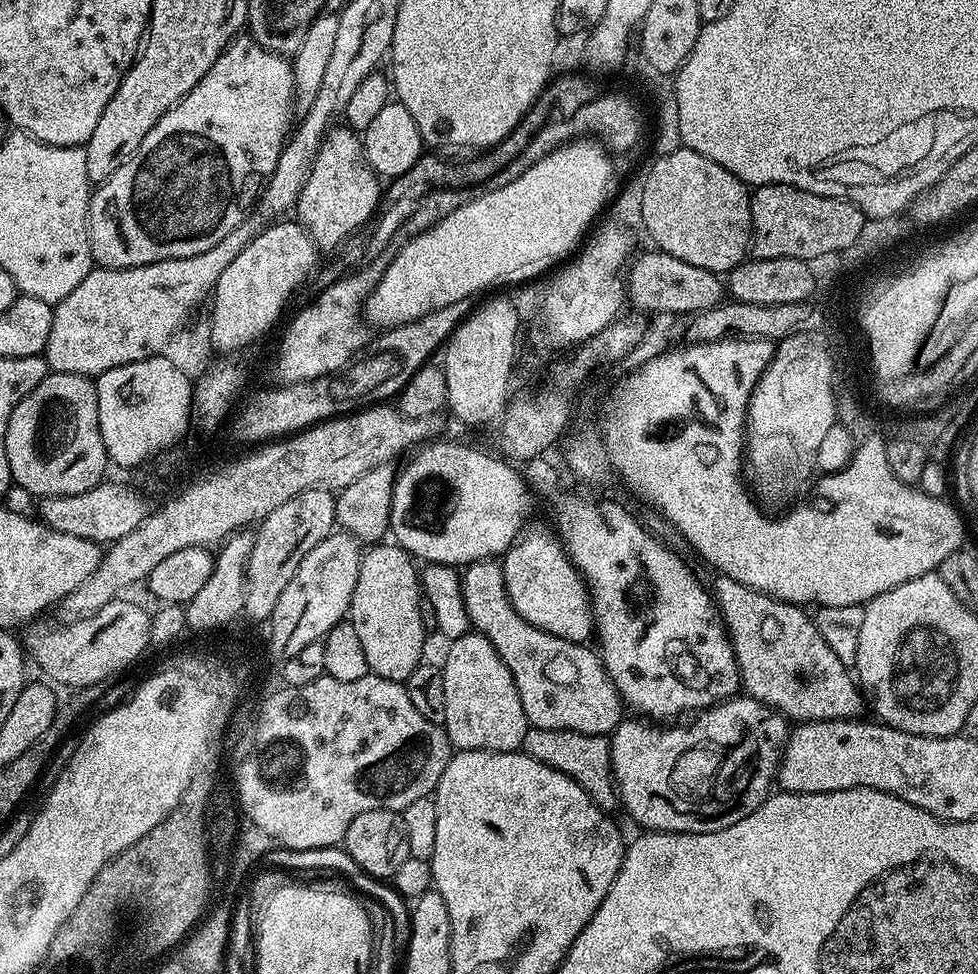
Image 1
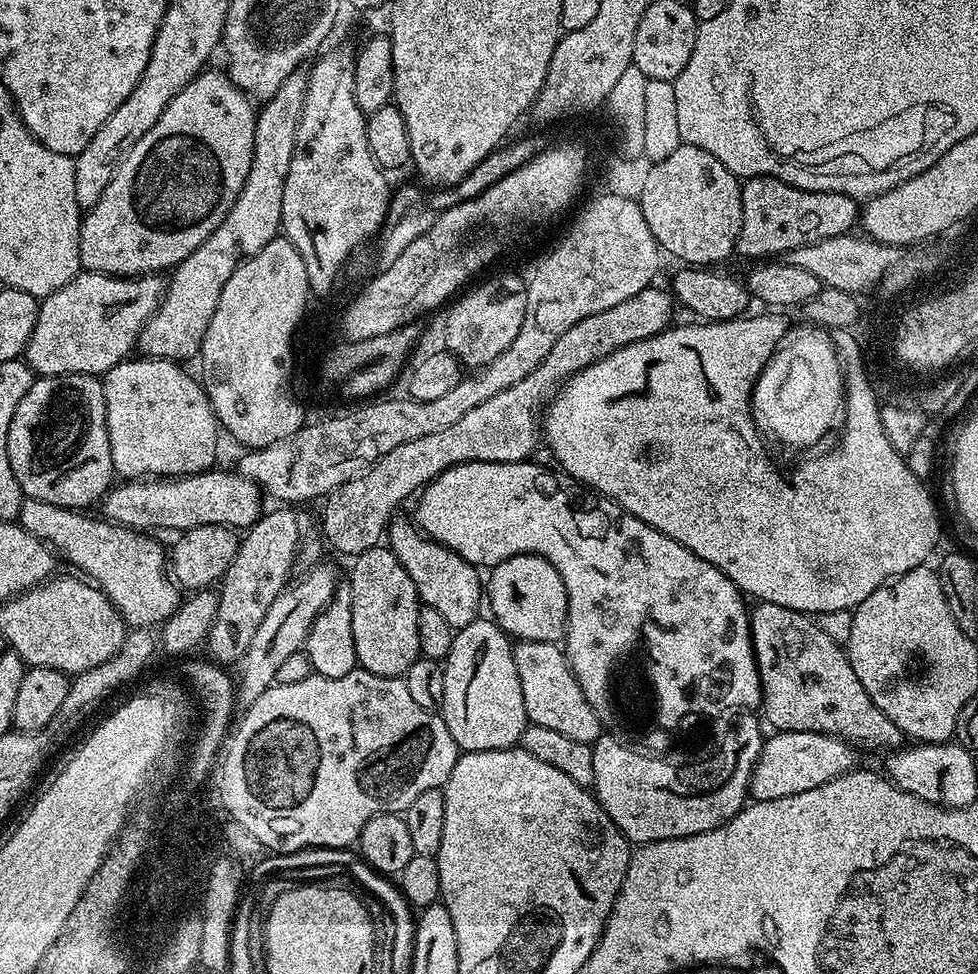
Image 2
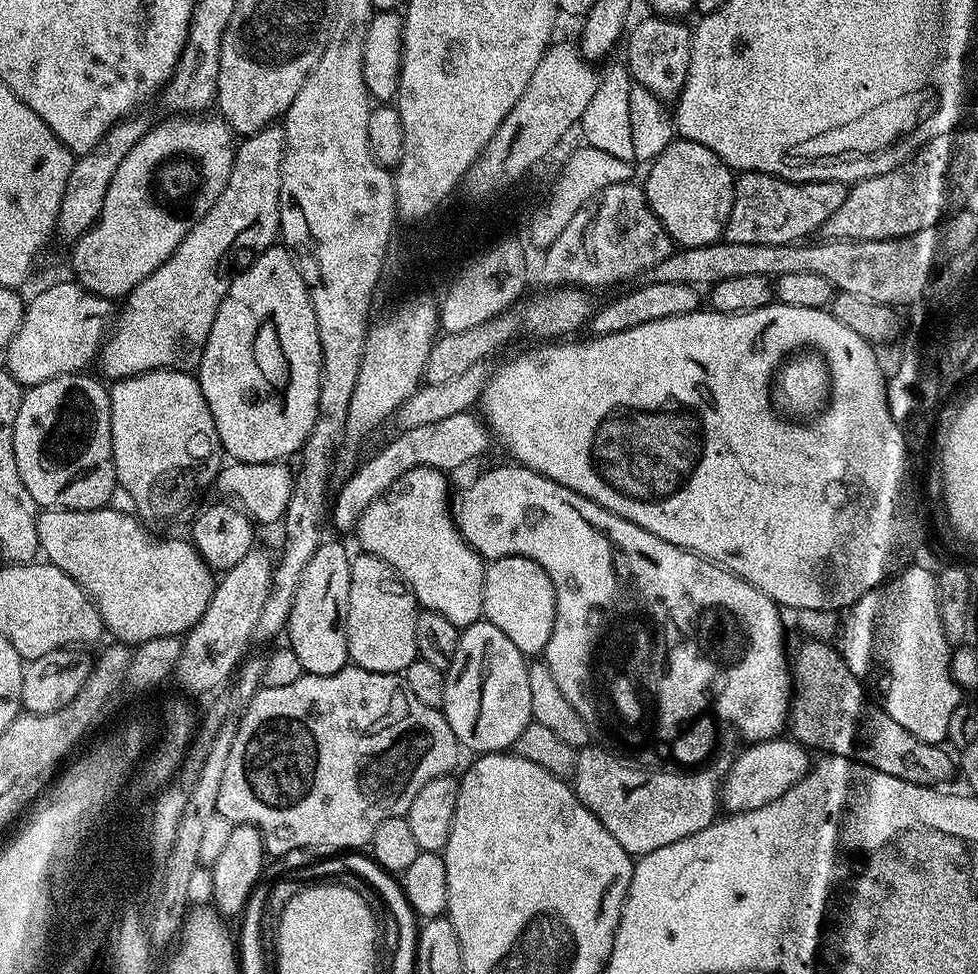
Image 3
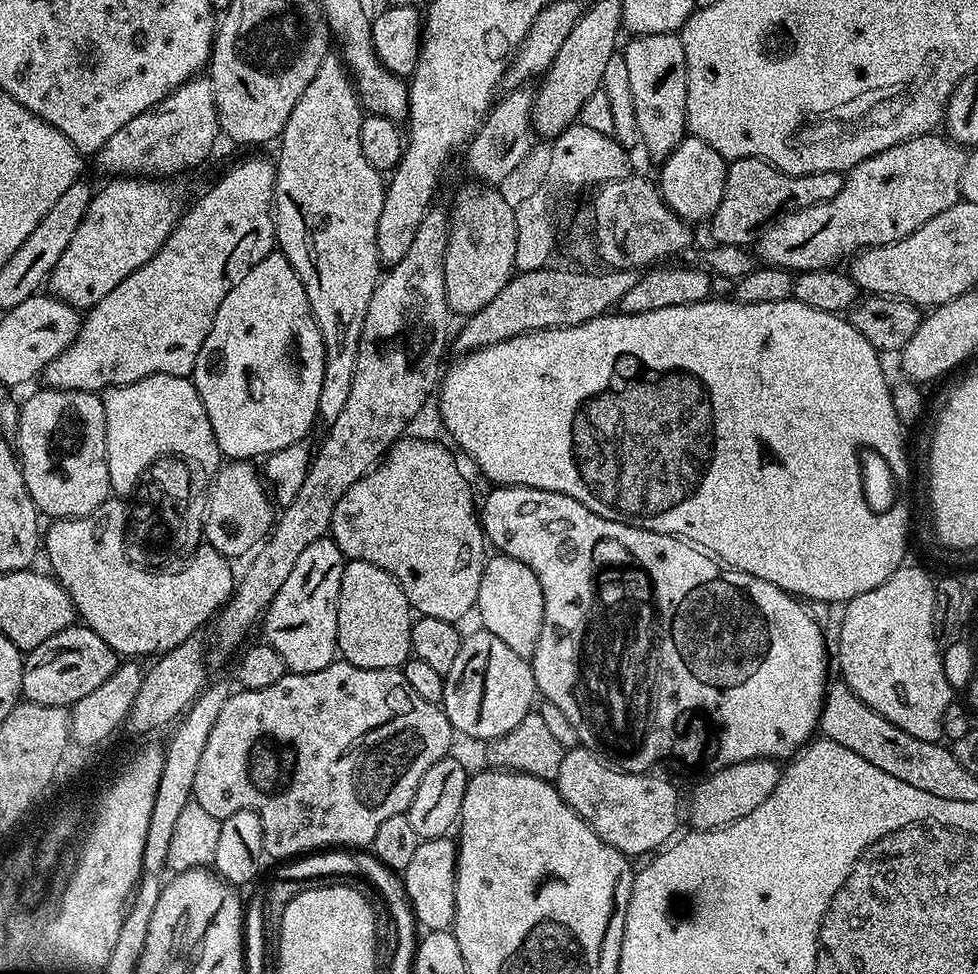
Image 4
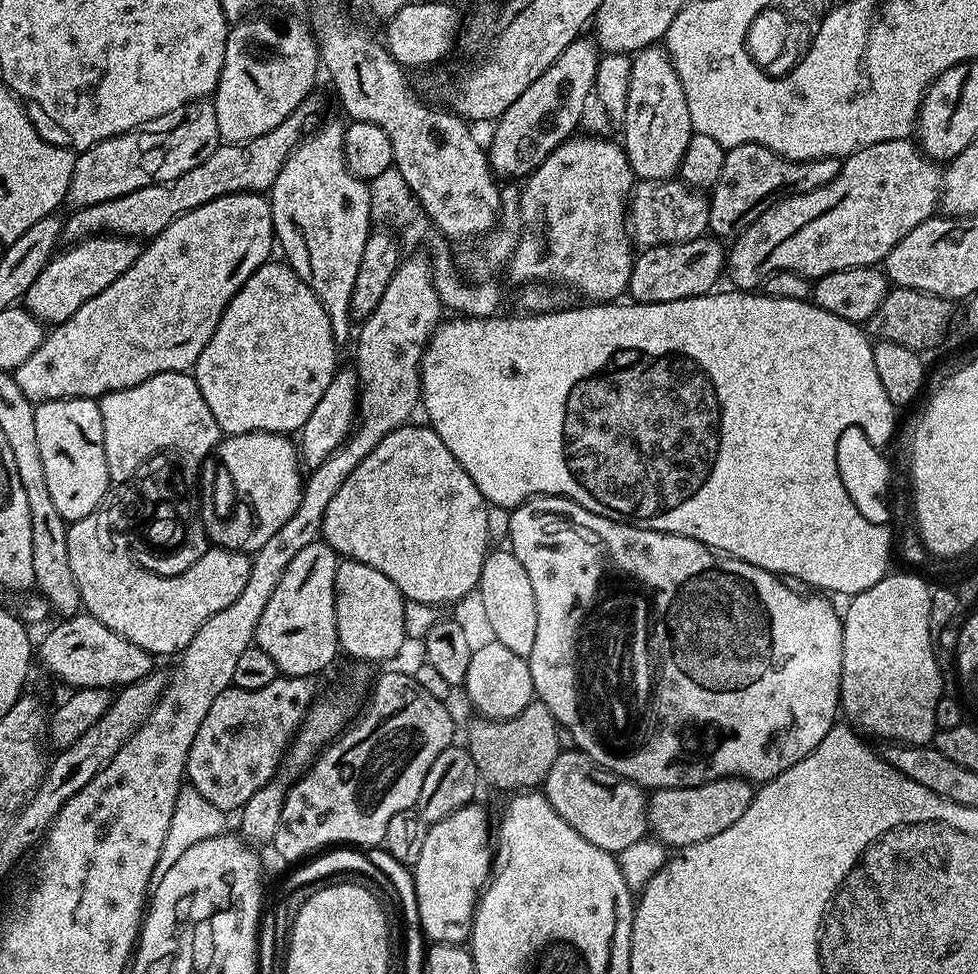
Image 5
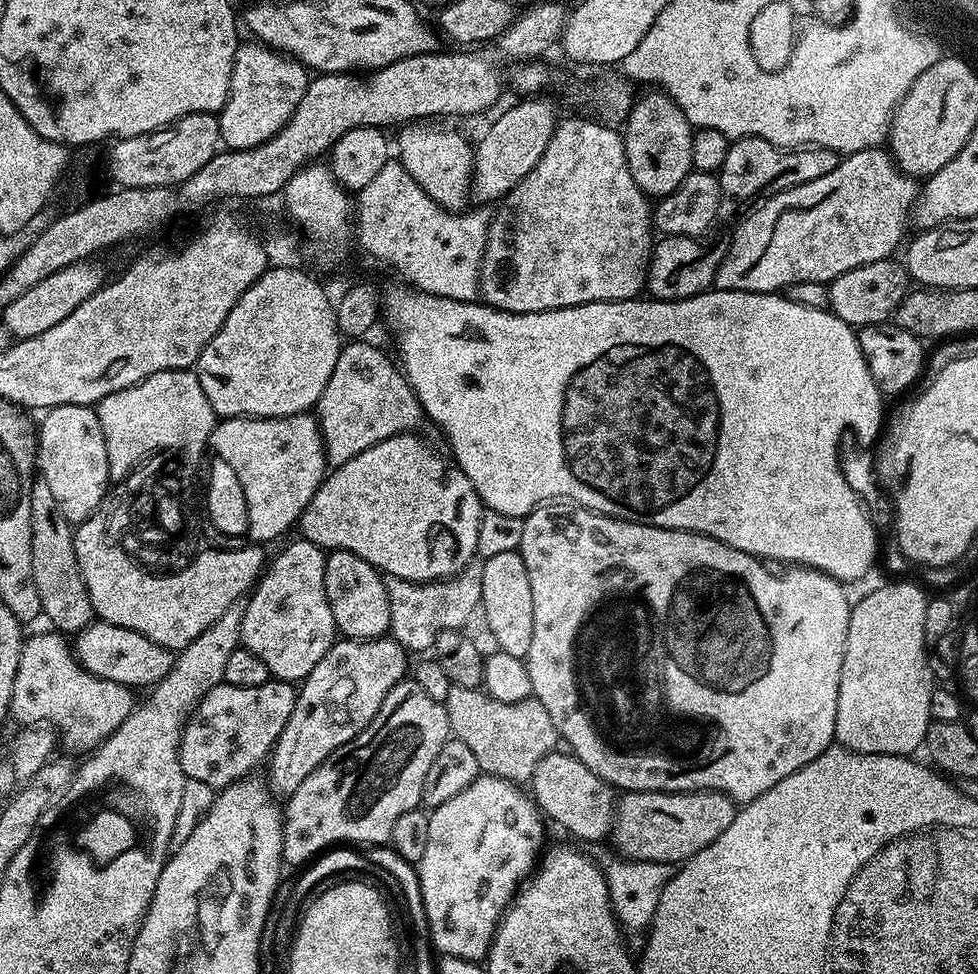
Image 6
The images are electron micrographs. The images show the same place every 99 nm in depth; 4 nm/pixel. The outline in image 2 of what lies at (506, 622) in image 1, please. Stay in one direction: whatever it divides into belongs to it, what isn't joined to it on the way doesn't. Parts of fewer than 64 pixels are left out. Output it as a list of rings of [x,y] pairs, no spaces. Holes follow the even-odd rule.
[[[521,640],[513,647],[512,653],[514,666],[518,666],[518,682],[522,682],[522,702],[526,702],[529,721],[558,730],[558,734],[566,734],[566,738],[574,738],[574,742],[595,744],[602,735],[602,725],[590,702],[586,702],[582,686],[578,686],[565,649],[559,643]]]

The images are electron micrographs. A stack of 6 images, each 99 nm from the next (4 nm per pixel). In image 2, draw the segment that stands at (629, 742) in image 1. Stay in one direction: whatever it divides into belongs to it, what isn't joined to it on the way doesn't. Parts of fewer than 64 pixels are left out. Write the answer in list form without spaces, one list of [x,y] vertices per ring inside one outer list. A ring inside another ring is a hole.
[[[602,734],[592,745],[594,754],[594,778],[590,788],[594,793],[596,800],[606,810],[606,814],[618,826],[620,833],[624,835],[629,842],[636,846],[653,844],[659,840],[677,840],[686,838],[694,834],[709,832],[715,828],[724,827],[724,816],[734,818],[746,807],[746,801],[749,799],[748,782],[751,777],[741,773],[733,780],[733,785],[723,788],[723,791],[716,792],[715,796],[704,796],[704,800],[676,800],[676,795],[671,793],[668,784],[671,772],[664,765],[658,764],[652,760],[643,760],[643,751],[636,750],[631,752],[624,744],[619,744],[615,740],[615,735]]]

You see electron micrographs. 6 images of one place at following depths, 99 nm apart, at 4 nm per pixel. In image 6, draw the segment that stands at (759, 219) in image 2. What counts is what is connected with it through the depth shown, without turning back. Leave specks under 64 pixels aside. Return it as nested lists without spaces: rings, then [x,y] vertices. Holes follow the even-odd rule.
[[[743,136],[741,140],[733,140],[728,145],[726,162],[722,162],[718,173],[720,178],[720,205],[718,217],[721,221],[732,220],[739,222],[752,211],[753,208],[769,200],[787,188],[798,186],[802,182],[814,182],[814,178],[822,178],[822,174],[830,174],[834,166],[838,166],[842,159],[841,153],[825,148],[805,146],[802,148],[779,148],[757,136]]]

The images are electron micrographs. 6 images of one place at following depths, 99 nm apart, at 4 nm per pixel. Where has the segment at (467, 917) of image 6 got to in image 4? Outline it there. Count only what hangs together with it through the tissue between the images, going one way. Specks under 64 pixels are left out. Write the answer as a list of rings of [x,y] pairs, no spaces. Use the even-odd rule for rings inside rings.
[[[455,839],[421,840],[414,859],[402,874],[403,895],[412,905],[416,923],[421,929],[442,932],[451,929],[456,920],[456,850]]]

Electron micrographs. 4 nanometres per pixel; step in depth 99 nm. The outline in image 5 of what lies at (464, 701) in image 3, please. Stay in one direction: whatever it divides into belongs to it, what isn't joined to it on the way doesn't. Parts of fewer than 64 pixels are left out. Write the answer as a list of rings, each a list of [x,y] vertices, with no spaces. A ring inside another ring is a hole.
[[[495,642],[473,647],[470,666],[466,666],[462,691],[468,695],[469,702],[480,711],[477,713],[489,720],[514,718],[522,710],[526,710],[526,706],[534,700],[527,659]]]

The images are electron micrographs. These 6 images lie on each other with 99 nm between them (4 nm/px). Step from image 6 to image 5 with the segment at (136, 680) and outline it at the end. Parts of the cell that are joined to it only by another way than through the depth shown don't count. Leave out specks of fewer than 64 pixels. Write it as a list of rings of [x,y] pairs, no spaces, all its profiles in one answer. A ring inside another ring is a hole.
[[[77,614],[61,619],[38,644],[38,660],[46,664],[58,679],[65,680],[69,689],[107,688],[119,690],[125,684],[133,684],[146,678],[154,670],[152,653],[126,642],[122,634],[114,634],[110,626],[102,626],[98,618],[87,614]]]

